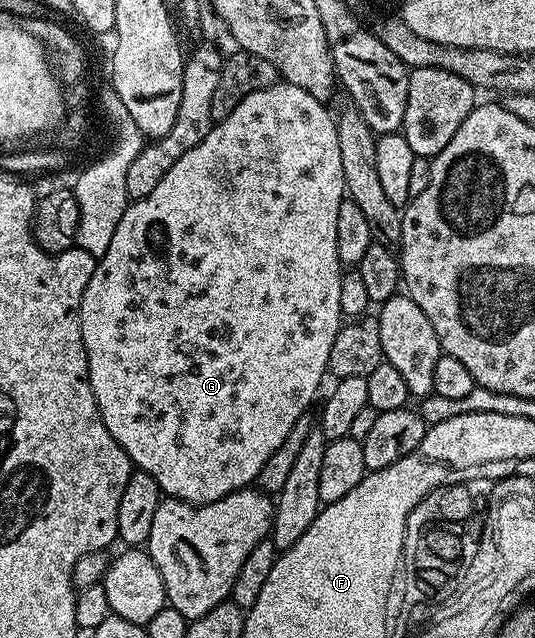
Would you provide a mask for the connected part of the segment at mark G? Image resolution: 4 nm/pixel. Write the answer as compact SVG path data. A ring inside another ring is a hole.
M284 82L272 84L263 90L255 90L255 94L247 94L247 98L243 98L243 102L239 102L239 106L235 106L235 110L231 110L231 114L227 114L225 120L214 123L213 129L209 131L207 138L203 138L203 142L199 142L199 146L187 150L187 154L183 154L183 158L179 158L179 162L175 162L175 166L171 166L171 170L167 170L167 174L163 174L159 186L155 186L155 190L151 190L151 194L147 194L147 198L139 198L125 207L123 218L119 218L119 226L115 226L115 235L111 237L111 246L107 246L107 254L99 257L95 270L91 274L91 282L87 282L87 290L83 290L81 333L87 350L89 385L95 394L95 402L99 406L103 426L107 426L107 430L111 430L111 438L115 438L115 442L119 442L119 446L123 446L134 469L151 474L151 478L155 478L155 482L161 487L161 491L166 497L185 500L188 504L210 504L227 494L238 492L241 488L250 487L256 481L259 470L263 470L263 462L267 462L267 458L271 458L271 454L275 454L275 450L279 450L279 446L283 446L283 442L287 438L287 434L291 434L295 422L299 422L306 415L305 411L308 410L309 403L316 398L317 391L321 388L321 379L326 379L331 345L334 344L335 334L339 334L343 323L339 310L339 286L343 275L343 265L337 253L335 225L339 206L346 200L347 193L343 178L343 162L339 158L337 121L334 113L329 113L325 108L328 107L311 94L307 94L307 90ZM159 226L163 230L165 238L163 257L157 254L151 244L152 234L158 230Z

